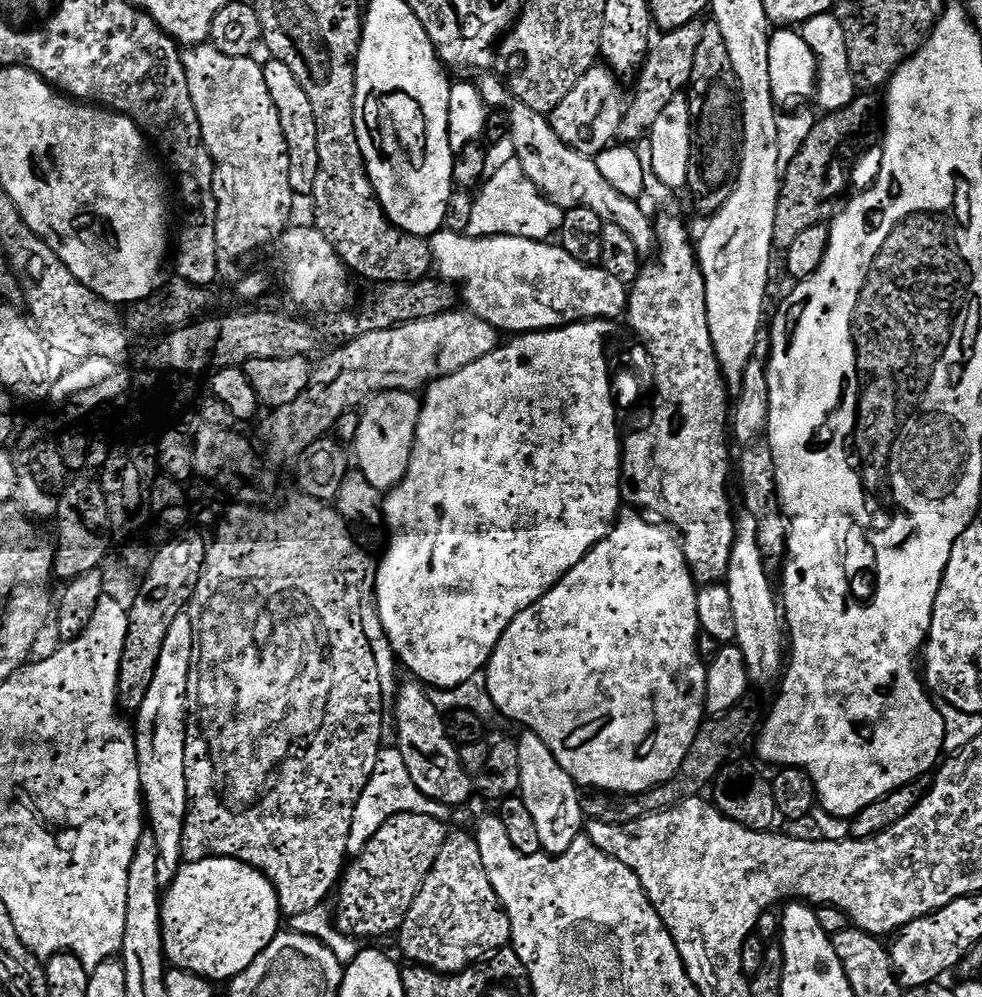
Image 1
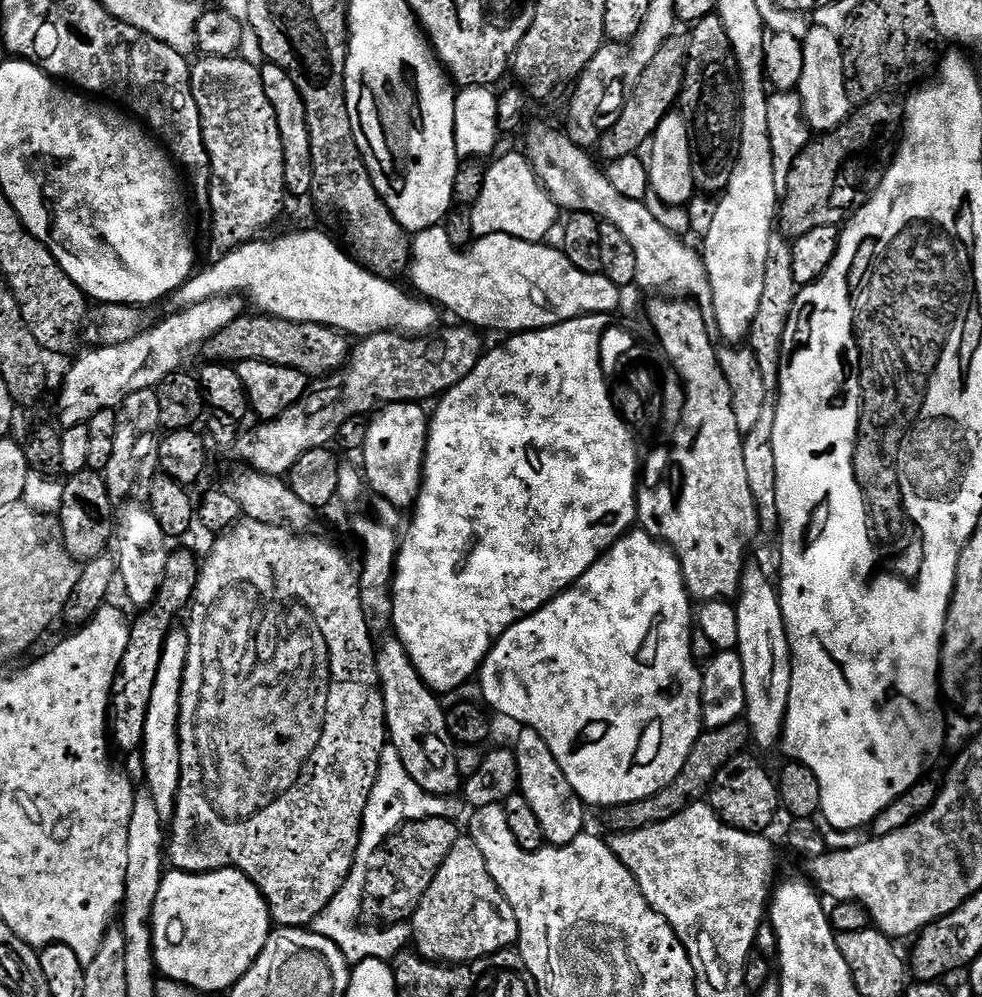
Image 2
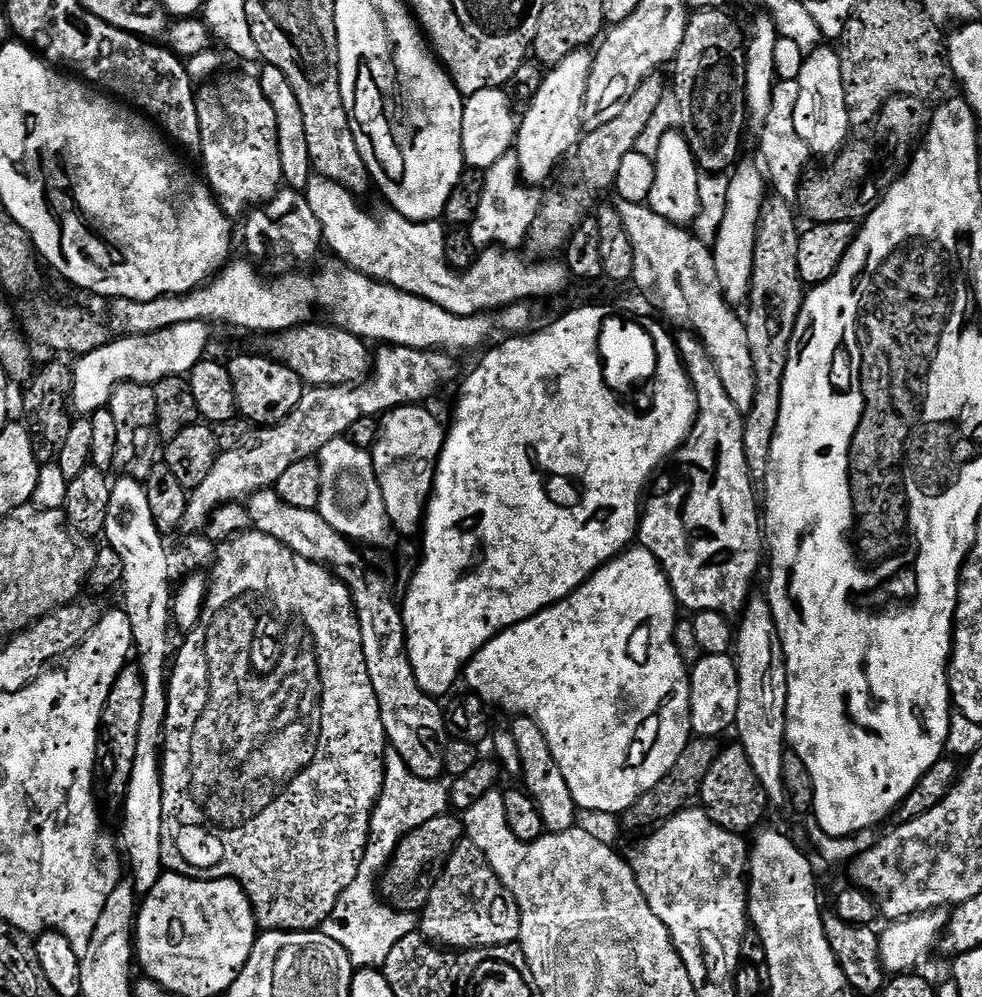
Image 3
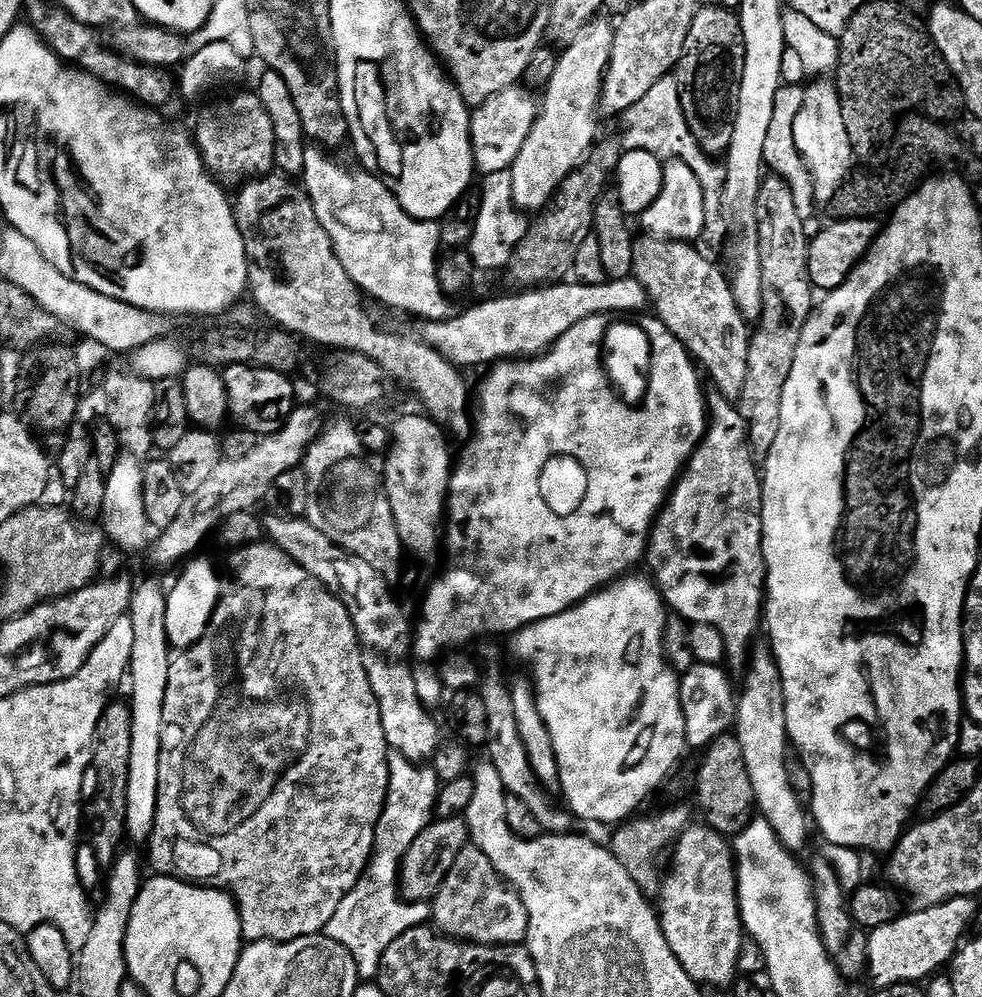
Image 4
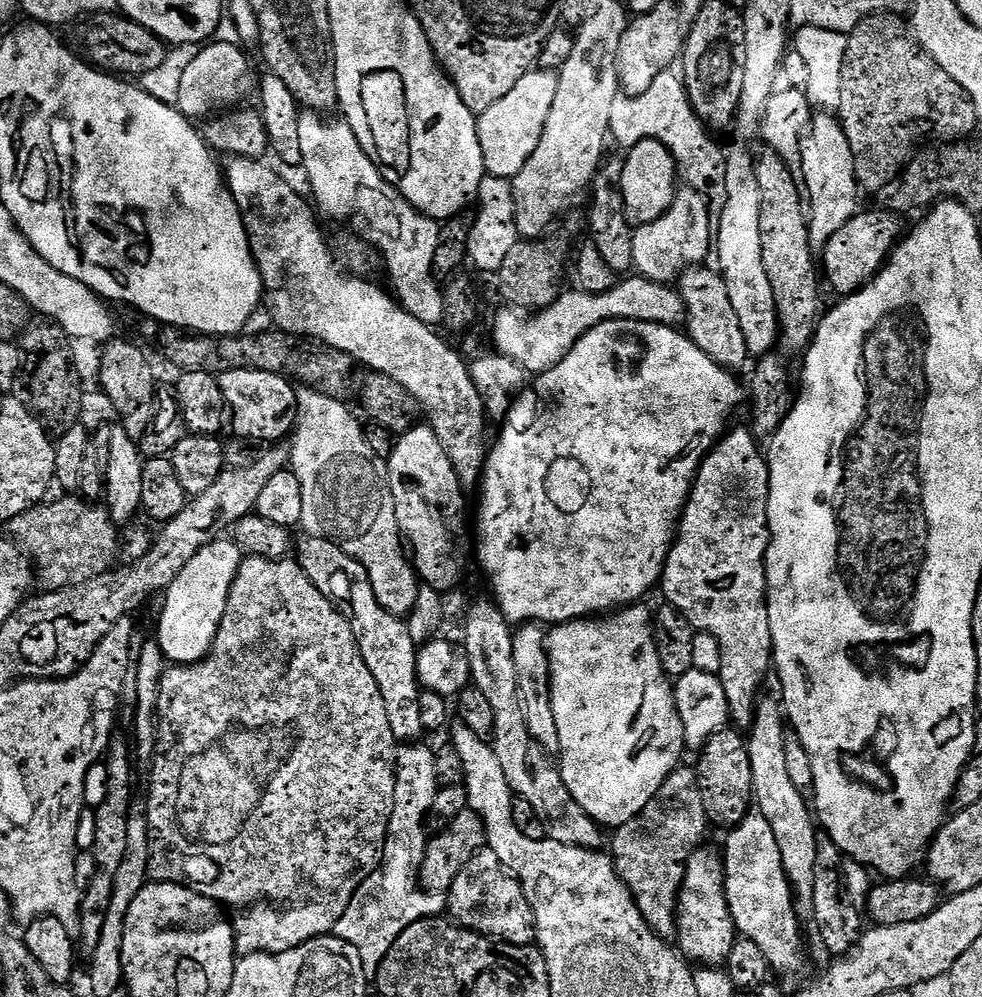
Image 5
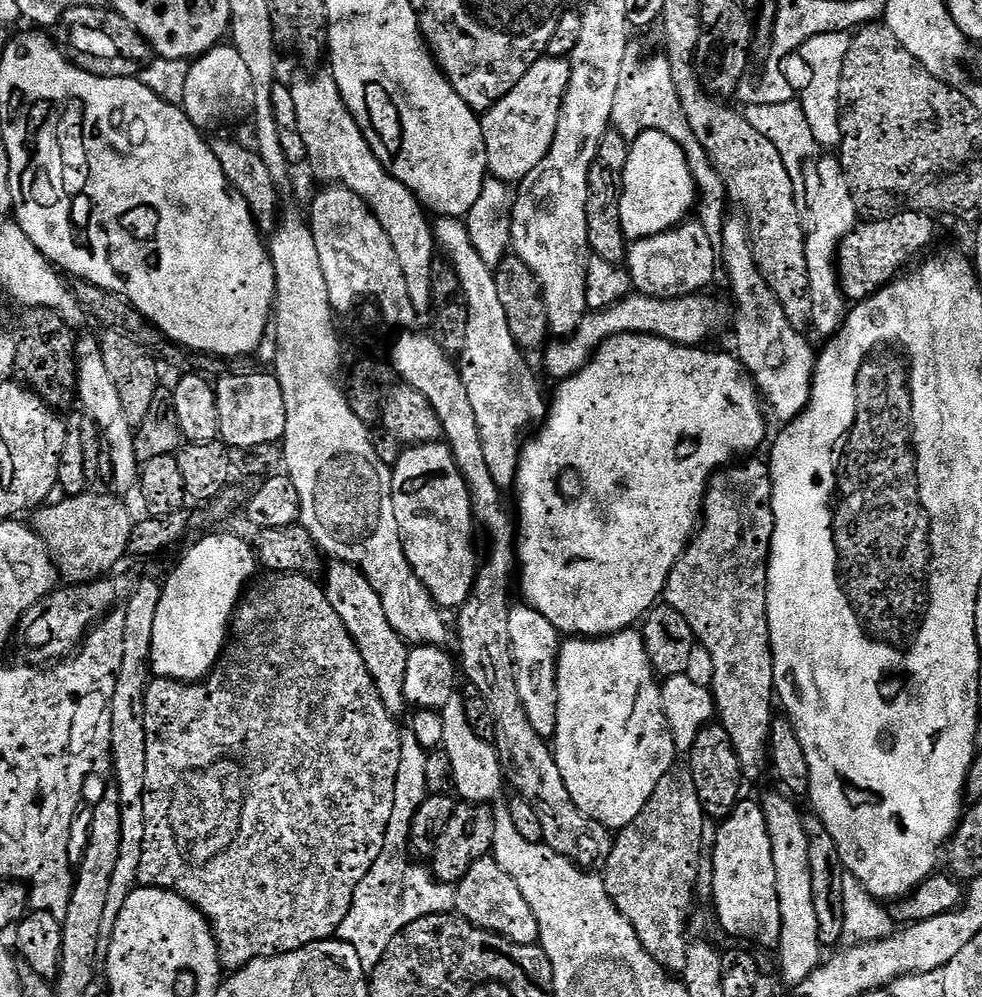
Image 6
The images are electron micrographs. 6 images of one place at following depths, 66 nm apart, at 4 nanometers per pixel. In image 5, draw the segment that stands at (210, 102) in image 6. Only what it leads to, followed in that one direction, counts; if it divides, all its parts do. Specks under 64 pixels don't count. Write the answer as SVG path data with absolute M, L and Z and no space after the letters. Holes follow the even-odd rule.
M207 43L187 67L183 75L178 95L177 108L191 120L202 120L212 115L237 107L250 92L253 91L252 70L250 64L237 44Z

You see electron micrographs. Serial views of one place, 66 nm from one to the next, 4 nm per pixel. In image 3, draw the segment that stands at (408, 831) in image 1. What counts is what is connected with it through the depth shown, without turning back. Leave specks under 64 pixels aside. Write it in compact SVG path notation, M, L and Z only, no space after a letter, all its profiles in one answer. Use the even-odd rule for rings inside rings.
M452 814L430 818L410 834L400 840L392 862L382 877L382 896L397 912L423 913L426 902L434 890L437 880L444 873L444 867L452 856L452 851L465 839L464 825Z

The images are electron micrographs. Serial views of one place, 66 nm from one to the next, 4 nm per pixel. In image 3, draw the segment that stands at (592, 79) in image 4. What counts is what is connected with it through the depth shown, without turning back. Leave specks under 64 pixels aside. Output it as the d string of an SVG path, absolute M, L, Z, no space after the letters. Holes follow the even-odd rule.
M588 50L570 54L545 75L538 94L535 94L533 100L523 109L524 116L522 112L514 155L520 163L520 179L525 184L540 186L536 184L546 183L551 178L556 163L564 155L567 157L580 143L581 135L585 131L584 103L593 61L593 53Z

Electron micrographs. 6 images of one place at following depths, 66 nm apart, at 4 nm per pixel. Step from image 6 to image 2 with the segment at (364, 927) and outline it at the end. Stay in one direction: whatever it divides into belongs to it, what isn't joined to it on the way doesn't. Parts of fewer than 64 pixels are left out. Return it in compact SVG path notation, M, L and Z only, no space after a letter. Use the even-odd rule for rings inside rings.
M391 746L384 747L380 759L380 773L374 782L374 790L370 790L370 798L364 811L364 829L360 832L360 852L364 854L368 851L376 852L379 848L381 851L389 838L395 836L405 824L415 820L455 817L457 815L455 813L456 802L455 799L446 796L435 796L426 790L422 790L422 786L418 786L418 782L414 782L414 778L410 778L410 774L406 774L406 766L402 766L402 758L398 754L398 750ZM357 866L352 869L348 881L341 886L338 894L334 894L326 910L322 910L322 914L318 914L318 918L314 918L310 925L311 931L317 932L322 938L330 938L330 942L334 942L338 950L342 950L342 954L352 966L360 964L363 960L391 962L412 944L412 929L407 923L376 926L380 928L363 928L360 925L360 912L365 911L364 887L367 886L369 877L369 873L363 872L362 868Z

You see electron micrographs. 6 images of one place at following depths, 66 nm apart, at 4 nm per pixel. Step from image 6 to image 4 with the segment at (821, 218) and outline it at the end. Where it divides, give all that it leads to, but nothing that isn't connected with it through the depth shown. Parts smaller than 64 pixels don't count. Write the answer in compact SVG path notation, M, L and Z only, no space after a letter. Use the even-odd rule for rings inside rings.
M820 78L804 88L805 101L794 118L793 140L801 158L808 168L808 175L813 182L813 194L817 205L831 205L836 195L848 183L852 172L852 156L854 149L850 142L850 134L846 134L846 121L842 119L842 102L835 83Z

